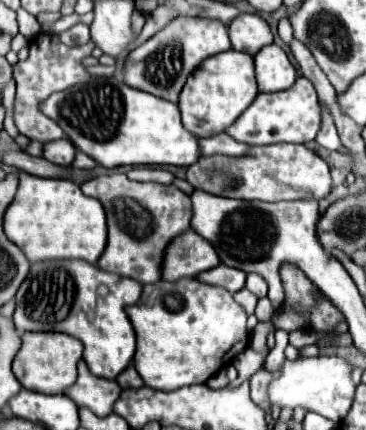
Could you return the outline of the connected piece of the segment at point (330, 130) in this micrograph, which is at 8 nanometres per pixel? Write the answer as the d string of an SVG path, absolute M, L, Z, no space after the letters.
M320 103L320 107L322 107L322 127L320 127L318 135L316 135L316 143L326 147L326 149L340 149L342 143L338 139L336 125L334 125L334 119L330 115L330 109L324 103Z

